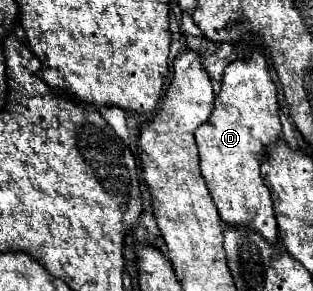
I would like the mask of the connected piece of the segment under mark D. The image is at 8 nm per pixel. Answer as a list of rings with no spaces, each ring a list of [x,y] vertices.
[[[255,49],[249,59],[235,59],[225,67],[221,93],[215,97],[215,109],[207,123],[199,125],[195,131],[201,177],[207,183],[221,219],[233,227],[241,225],[255,229],[273,245],[279,243],[277,221],[269,189],[259,173],[259,161],[263,159],[265,147],[281,137],[277,111],[279,105],[275,85],[269,77],[263,53]]]

